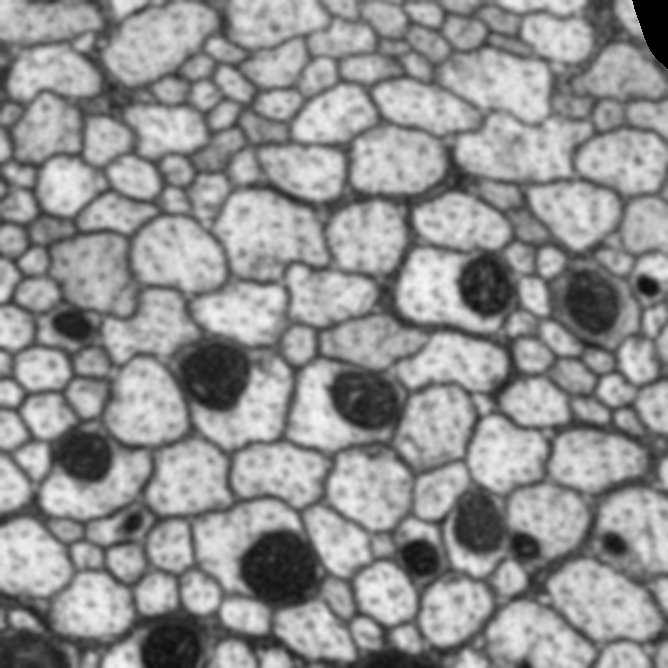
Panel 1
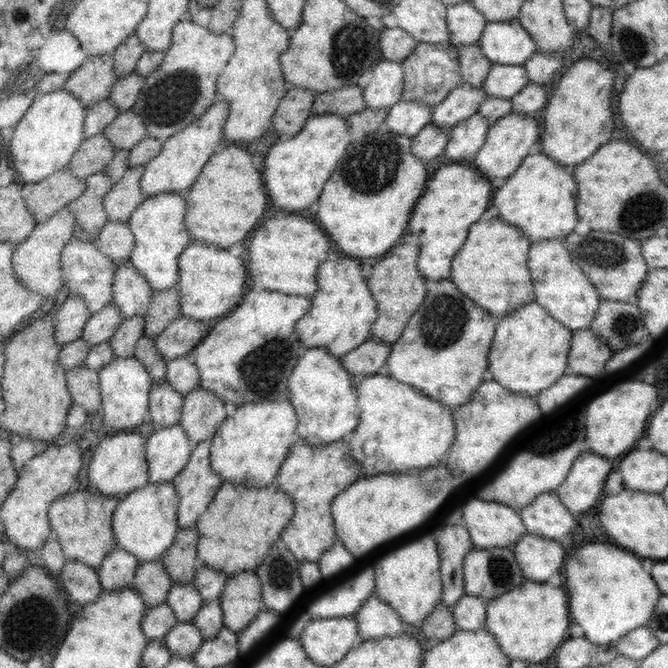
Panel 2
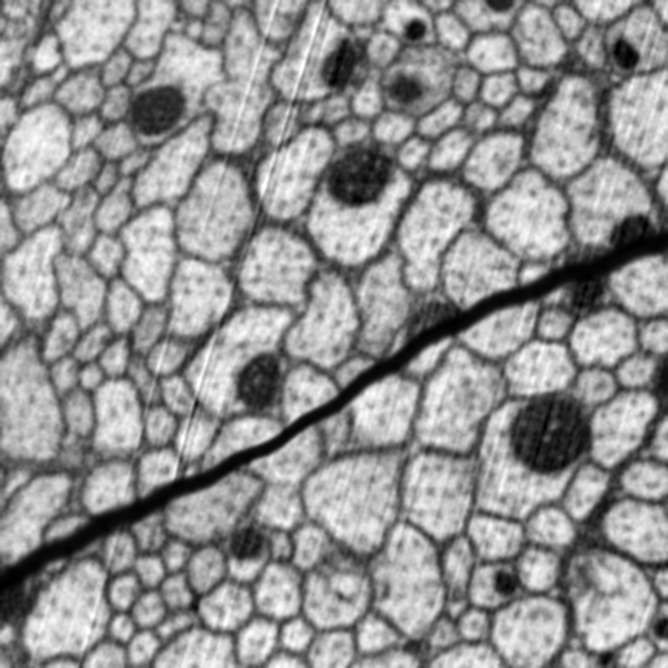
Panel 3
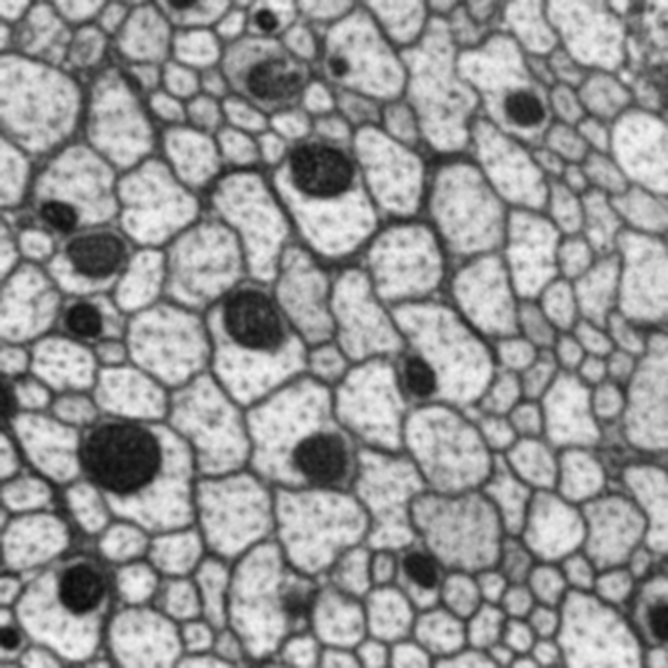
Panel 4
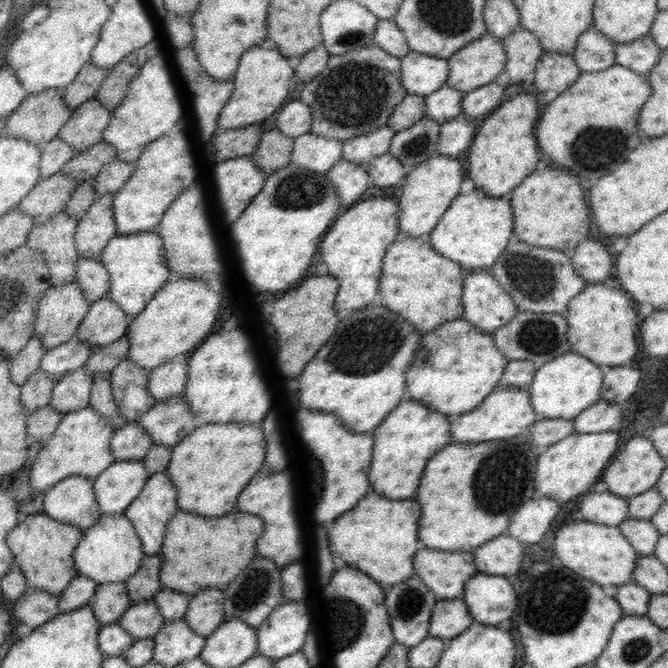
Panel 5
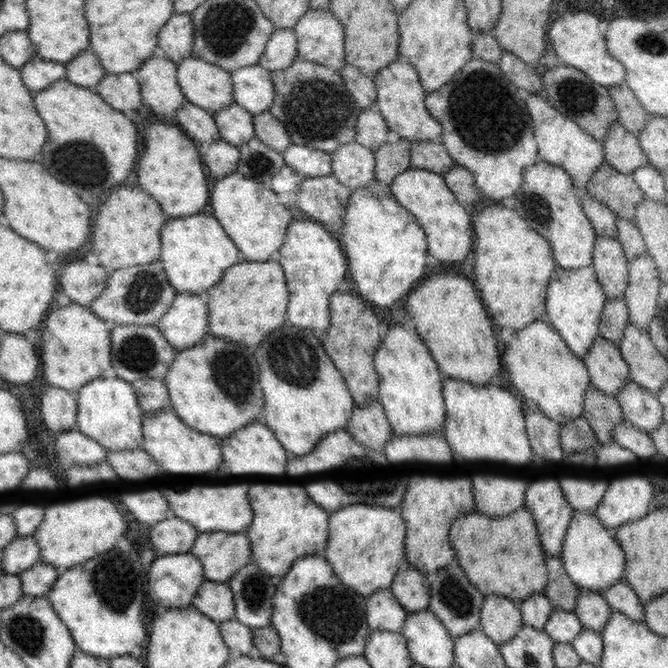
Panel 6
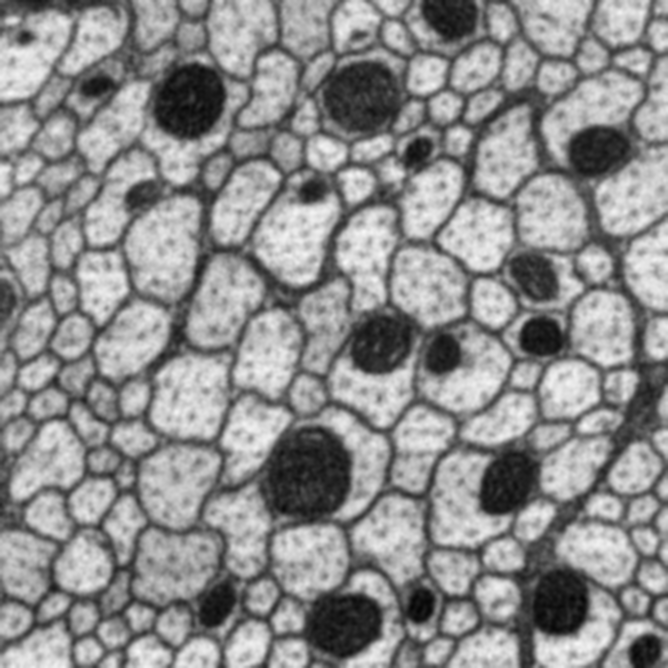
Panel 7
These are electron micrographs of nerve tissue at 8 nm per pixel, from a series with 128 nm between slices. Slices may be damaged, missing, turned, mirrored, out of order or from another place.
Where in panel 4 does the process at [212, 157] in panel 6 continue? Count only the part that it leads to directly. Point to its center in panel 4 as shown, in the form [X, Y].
[169, 109]

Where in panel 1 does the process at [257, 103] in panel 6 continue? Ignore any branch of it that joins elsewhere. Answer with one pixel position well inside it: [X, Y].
[635, 358]

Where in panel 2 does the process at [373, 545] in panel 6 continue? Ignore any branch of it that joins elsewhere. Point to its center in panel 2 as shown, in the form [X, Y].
[386, 523]

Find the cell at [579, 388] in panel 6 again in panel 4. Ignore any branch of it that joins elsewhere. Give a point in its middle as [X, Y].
[482, 292]

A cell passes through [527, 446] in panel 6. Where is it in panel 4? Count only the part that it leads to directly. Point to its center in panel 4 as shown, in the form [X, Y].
[446, 362]

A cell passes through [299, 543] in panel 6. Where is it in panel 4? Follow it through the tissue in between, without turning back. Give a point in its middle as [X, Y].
[235, 511]

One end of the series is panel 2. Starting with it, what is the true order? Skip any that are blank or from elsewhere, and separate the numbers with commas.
2, 3, 4, 1, 5, 7, 6

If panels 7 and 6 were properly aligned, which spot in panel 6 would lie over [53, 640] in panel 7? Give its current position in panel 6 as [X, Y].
[614, 627]

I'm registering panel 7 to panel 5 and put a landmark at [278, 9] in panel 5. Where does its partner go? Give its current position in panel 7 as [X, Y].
[296, 4]

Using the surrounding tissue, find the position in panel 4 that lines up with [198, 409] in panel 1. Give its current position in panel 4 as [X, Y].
[307, 487]

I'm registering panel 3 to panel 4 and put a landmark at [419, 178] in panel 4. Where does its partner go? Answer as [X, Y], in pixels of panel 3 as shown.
[253, 190]

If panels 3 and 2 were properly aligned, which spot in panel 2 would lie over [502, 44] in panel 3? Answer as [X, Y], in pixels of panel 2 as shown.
[505, 41]

